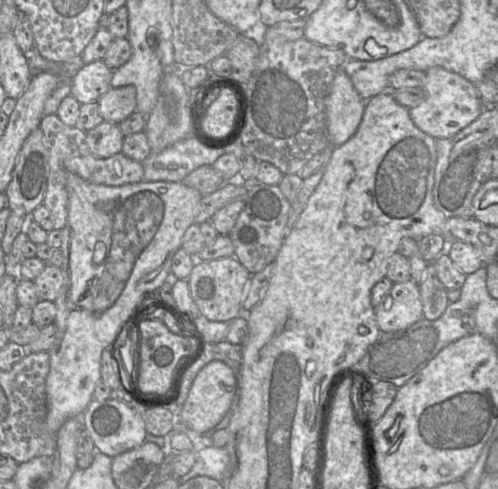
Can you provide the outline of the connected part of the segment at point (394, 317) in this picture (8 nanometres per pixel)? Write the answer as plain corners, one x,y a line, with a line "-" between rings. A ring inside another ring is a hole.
413,280
393,283
390,291
383,297
375,307
375,318
382,332
393,332
404,329
423,317
422,302
419,292
419,284

